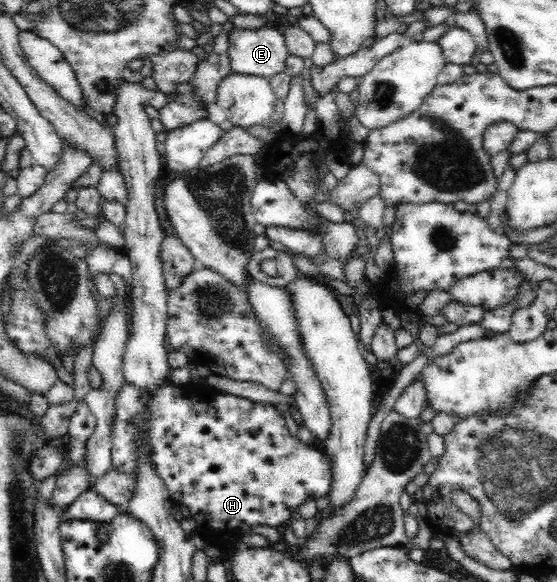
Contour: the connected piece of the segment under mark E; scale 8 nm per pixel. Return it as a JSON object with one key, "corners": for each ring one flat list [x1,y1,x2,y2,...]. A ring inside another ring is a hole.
{"corners":[[270,24,261,26,257,30,252,28,236,27,227,32,228,58,233,73,256,75,267,79,279,74,285,69,285,60,288,58,286,44,281,31]]}

